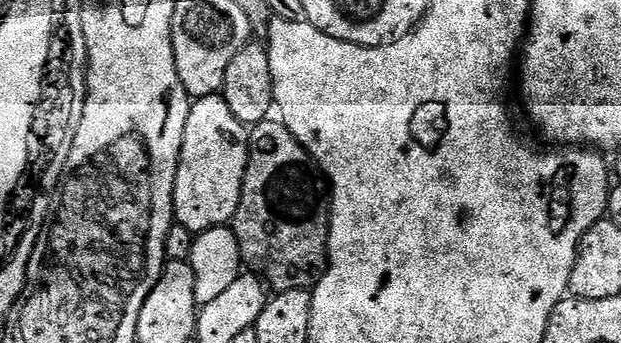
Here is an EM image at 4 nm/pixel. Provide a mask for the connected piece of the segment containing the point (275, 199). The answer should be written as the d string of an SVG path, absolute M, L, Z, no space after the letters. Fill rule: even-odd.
M268 119L254 126L249 133L249 144L251 158L247 160L241 203L233 222L243 264L275 293L314 290L327 268L327 230L331 223L328 182L321 176L314 159L291 134L289 127L283 125L282 120Z

